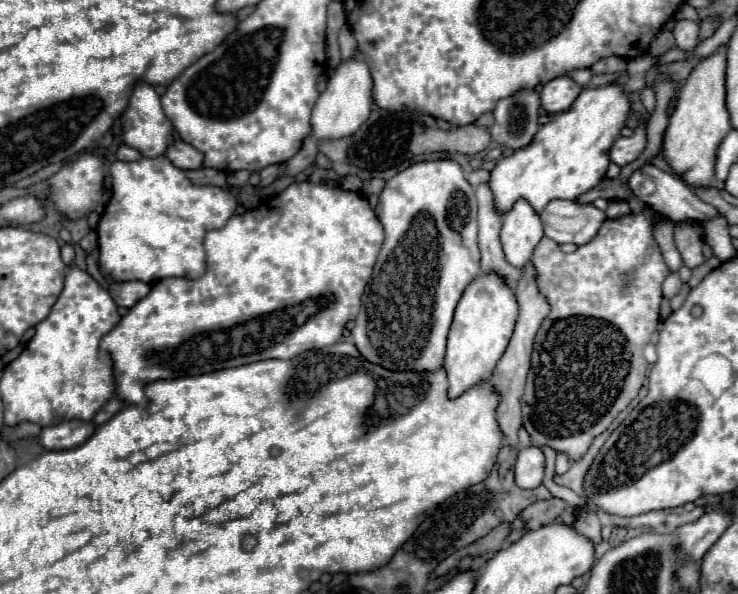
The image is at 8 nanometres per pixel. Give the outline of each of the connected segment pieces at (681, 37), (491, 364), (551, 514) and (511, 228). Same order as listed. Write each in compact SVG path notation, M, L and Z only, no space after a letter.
M677 20L673 28L677 48L683 52L693 52L699 46L699 24L691 20Z
M481 274L465 288L449 330L447 354L443 364L449 380L449 398L459 398L461 394L465 394L465 390L491 378L501 354L505 352L505 346L509 344L515 320L517 302L513 290L499 276Z
M549 498L549 500L541 500L541 502L531 504L529 508L525 508L521 512L521 516L523 516L529 530L539 530L541 526L553 524L563 514L565 508L567 508L565 500Z
M517 200L515 206L503 214L501 244L505 260L515 268L523 268L531 260L541 238L543 226L539 216L525 200Z

